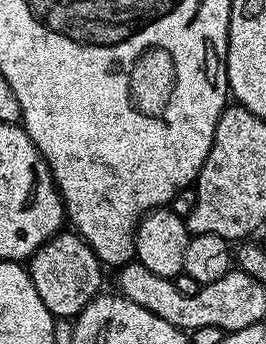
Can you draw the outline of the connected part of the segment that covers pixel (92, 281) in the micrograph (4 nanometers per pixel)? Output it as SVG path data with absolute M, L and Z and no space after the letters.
M64 230L50 237L27 261L26 267L28 277L34 282L34 290L38 290L38 298L42 298L42 302L46 302L46 310L50 310L50 314L54 318L75 318L95 296L101 295L100 283L104 280L105 269L94 254L94 250L90 250L87 242L71 231Z

